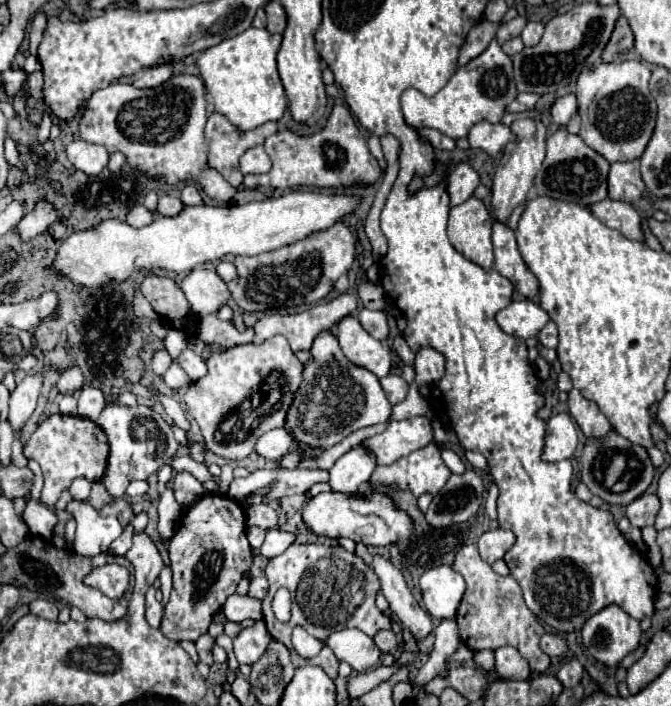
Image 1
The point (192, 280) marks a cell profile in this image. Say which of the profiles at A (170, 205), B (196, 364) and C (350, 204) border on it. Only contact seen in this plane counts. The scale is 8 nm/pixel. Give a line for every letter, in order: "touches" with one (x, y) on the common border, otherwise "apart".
A: apart
B: apart
C: touches (193, 269)

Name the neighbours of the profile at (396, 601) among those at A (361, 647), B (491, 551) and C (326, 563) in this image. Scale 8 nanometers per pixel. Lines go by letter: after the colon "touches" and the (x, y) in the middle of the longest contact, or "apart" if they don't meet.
A: apart
B: apart
C: touches (377, 576)

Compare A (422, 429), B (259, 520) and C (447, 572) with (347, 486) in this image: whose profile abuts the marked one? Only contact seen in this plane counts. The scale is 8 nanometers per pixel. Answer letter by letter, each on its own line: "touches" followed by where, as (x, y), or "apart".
A: touches (370, 453)
B: apart
C: apart

